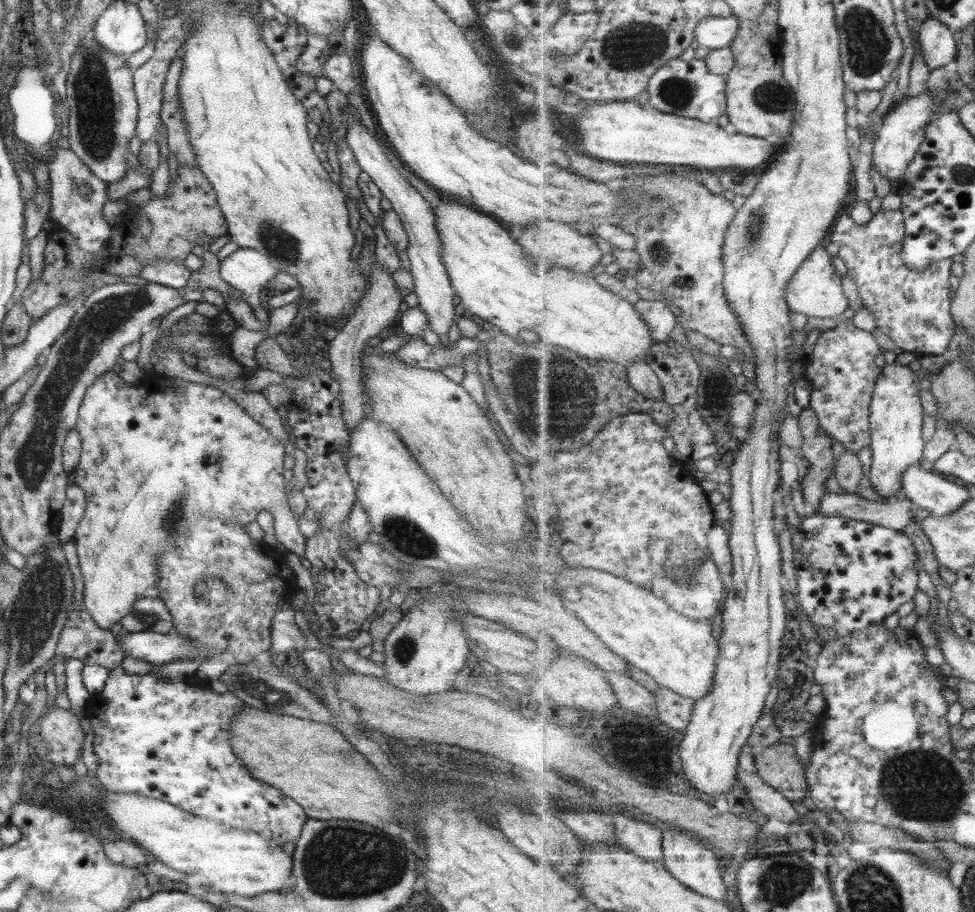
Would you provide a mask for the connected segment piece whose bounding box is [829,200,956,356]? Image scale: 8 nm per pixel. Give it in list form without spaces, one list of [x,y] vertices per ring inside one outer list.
[[[851,200],[849,208],[836,218],[829,240],[839,246],[837,256],[843,261],[847,273],[853,278],[862,304],[869,313],[873,314],[876,327],[888,335],[904,352],[912,352],[917,356],[921,354],[943,355],[947,352],[956,330],[952,316],[953,289],[949,284],[953,260],[943,260],[933,266],[923,267],[922,270],[905,266],[901,251],[903,251],[905,238],[909,234],[906,233],[904,213],[899,209],[883,210],[881,208],[868,223],[861,225],[850,216],[853,205]]]

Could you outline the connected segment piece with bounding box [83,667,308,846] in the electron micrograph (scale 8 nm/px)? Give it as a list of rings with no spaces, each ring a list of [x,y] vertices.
[[[115,668],[109,671],[109,677],[105,679],[104,686],[101,692],[90,694],[84,706],[83,716],[90,720],[91,730],[93,731],[92,751],[97,756],[97,769],[95,778],[99,780],[99,784],[103,786],[109,793],[128,793],[132,792],[149,798],[165,801],[167,804],[184,810],[193,816],[205,817],[216,822],[223,822],[227,824],[227,828],[234,830],[250,830],[256,832],[262,838],[268,838],[276,844],[281,846],[285,842],[293,842],[297,840],[301,832],[301,827],[305,824],[308,816],[303,812],[294,800],[277,792],[276,788],[269,786],[263,782],[257,782],[251,775],[248,774],[246,768],[242,766],[242,762],[233,754],[229,746],[229,723],[230,716],[234,715],[243,706],[240,700],[237,700],[233,695],[225,692],[218,695],[211,690],[211,688],[195,688],[189,686],[181,681],[163,682],[159,678],[153,678],[149,674],[145,675],[129,675],[121,671],[121,668]]]

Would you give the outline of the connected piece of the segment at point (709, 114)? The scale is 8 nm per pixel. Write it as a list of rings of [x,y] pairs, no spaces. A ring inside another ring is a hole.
[[[675,58],[653,75],[646,88],[648,102],[658,111],[692,119],[716,123],[721,114],[727,115],[726,75],[713,74],[706,59],[691,59],[688,62]]]

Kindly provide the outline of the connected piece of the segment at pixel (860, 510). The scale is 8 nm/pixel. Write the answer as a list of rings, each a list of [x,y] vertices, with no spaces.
[[[830,492],[822,498],[816,513],[869,521],[901,531],[907,524],[911,524],[915,509],[914,502],[907,496],[897,498],[895,502],[881,503],[857,494]]]

